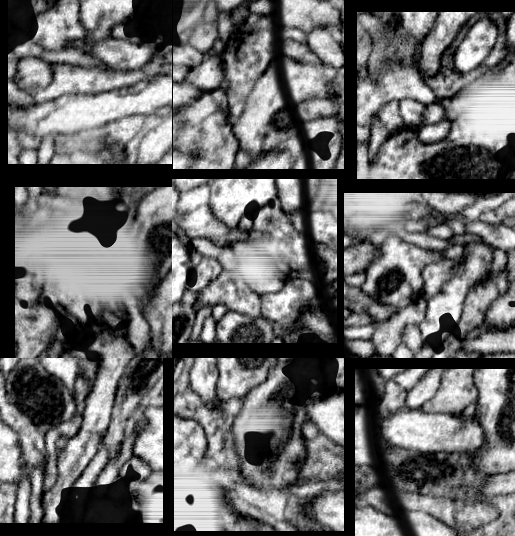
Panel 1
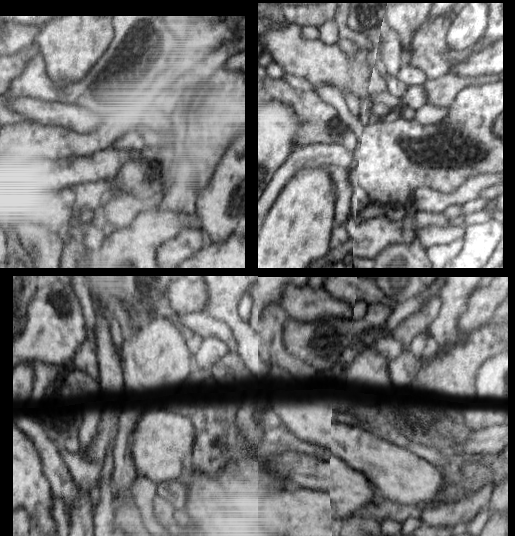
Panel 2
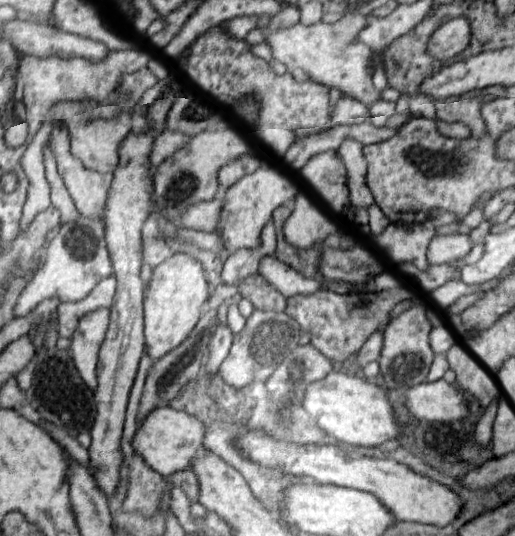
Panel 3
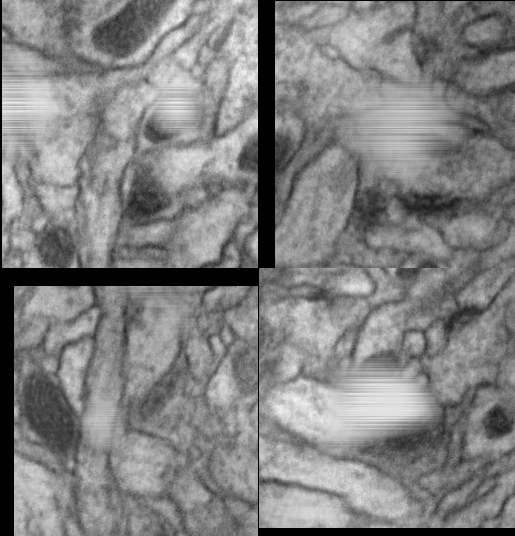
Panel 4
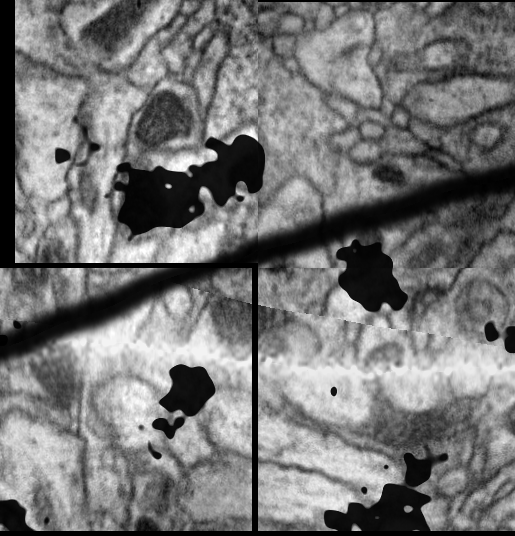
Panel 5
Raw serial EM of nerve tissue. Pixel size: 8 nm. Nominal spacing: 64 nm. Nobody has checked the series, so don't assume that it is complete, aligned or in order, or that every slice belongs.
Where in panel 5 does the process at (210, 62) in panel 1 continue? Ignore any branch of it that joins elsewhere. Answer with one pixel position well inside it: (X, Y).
(150, 68)

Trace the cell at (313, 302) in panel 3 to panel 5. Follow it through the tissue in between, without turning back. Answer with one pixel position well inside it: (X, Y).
(283, 297)

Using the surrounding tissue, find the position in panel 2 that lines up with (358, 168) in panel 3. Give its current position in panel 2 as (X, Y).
(342, 190)

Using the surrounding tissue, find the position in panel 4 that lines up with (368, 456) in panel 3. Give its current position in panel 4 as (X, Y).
(339, 459)

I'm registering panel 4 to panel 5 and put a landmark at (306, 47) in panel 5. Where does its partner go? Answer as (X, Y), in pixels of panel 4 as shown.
(349, 36)

